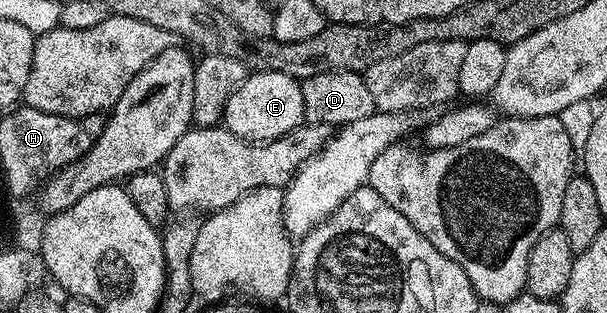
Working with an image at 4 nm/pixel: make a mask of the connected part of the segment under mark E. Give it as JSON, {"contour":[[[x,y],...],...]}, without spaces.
{"contour":[[[280,71],[251,72],[244,83],[232,91],[232,99],[228,99],[222,121],[225,129],[245,141],[261,143],[280,139],[306,121],[302,82],[292,75],[280,75]]]}

